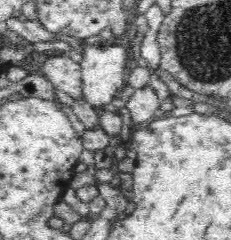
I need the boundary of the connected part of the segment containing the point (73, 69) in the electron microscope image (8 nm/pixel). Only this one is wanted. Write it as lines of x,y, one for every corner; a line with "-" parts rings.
66,52
46,54
46,60
40,66
40,74
52,82
60,91
81,99
80,64
68,58

